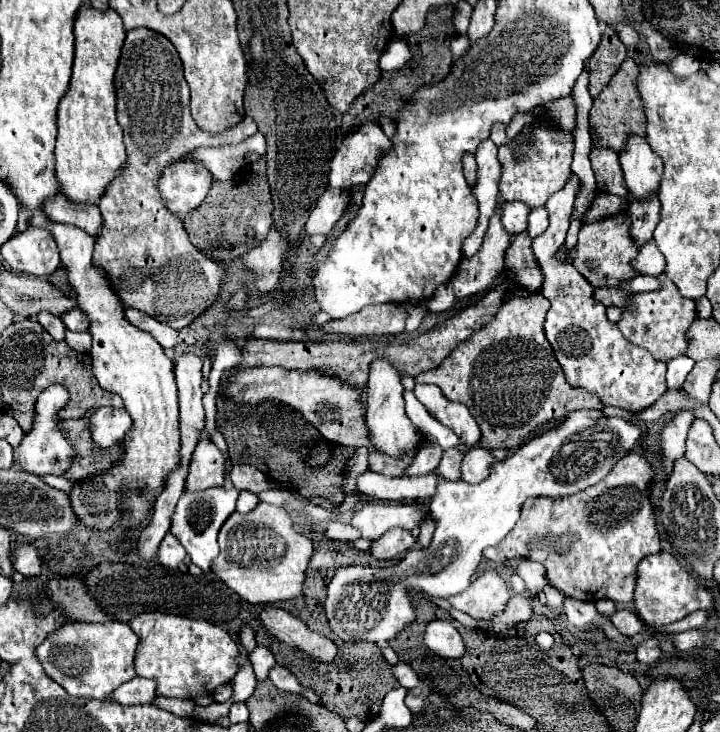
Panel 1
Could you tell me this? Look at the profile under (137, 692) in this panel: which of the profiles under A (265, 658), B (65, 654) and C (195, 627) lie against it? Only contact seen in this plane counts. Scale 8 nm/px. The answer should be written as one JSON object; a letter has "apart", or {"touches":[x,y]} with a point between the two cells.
{"A":"apart","B":{"touches":[121,685]},"C":{"touches":[151,680]}}

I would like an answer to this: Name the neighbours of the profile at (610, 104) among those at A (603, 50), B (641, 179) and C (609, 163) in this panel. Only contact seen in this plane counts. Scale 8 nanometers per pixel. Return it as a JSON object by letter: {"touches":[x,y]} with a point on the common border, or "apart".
{"A":{"touches":[611,76]},"B":{"touches":[628,138]},"C":{"touches":[605,147]}}

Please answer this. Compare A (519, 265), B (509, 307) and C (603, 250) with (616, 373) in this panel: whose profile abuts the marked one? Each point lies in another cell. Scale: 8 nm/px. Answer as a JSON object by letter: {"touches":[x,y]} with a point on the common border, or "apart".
{"A":{"touches":[538,264]},"B":{"touches":[556,358]},"C":{"touches":[581,274]}}

